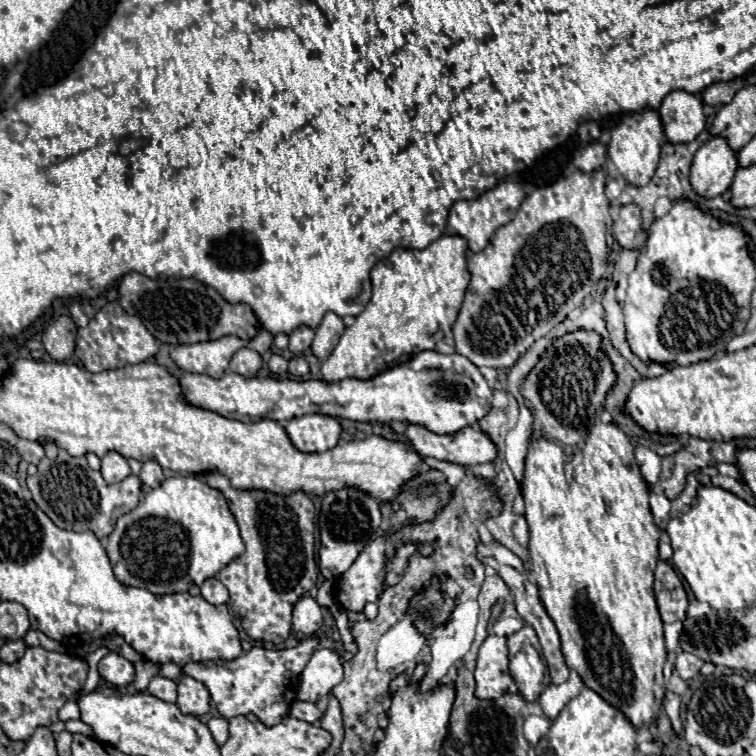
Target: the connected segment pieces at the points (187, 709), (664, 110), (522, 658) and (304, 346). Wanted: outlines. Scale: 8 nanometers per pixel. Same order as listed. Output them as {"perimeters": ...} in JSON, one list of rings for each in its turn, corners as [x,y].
{"perimeters":[[[[180,676],[176,706],[182,710],[182,714],[204,716],[210,710],[210,692],[202,682],[190,676]]],[[[684,90],[670,92],[664,98],[658,114],[662,118],[664,134],[668,142],[674,144],[692,142],[706,128],[702,100]]],[[[524,626],[516,634],[508,636],[508,650],[510,650],[510,674],[518,684],[520,694],[532,702],[538,700],[544,686],[544,662],[538,650],[532,646],[530,640],[538,640],[532,626]]],[[[300,326],[300,328],[296,328],[296,330],[290,334],[290,346],[288,346],[288,350],[290,350],[294,356],[296,356],[296,354],[302,354],[302,352],[306,352],[306,350],[310,348],[312,340],[314,340],[314,330],[308,328],[308,326]]]]}

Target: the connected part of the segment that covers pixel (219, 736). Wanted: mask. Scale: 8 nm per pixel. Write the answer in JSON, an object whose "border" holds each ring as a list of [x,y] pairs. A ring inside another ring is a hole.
{"border":[[[216,716],[208,722],[208,728],[216,740],[218,746],[222,746],[226,740],[228,740],[228,720],[222,718],[222,716]]]}

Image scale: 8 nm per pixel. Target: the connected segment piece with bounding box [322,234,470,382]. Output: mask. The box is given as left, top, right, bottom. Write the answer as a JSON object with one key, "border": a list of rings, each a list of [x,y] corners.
{"border":[[[442,234],[424,250],[396,248],[392,254],[382,258],[372,268],[372,274],[370,274],[372,298],[362,310],[362,314],[356,316],[356,322],[344,330],[332,354],[324,360],[322,380],[326,382],[336,382],[336,380],[346,380],[346,378],[370,380],[382,370],[398,366],[400,362],[406,362],[418,352],[434,350],[436,342],[444,338],[444,332],[448,332],[454,326],[458,310],[464,300],[464,292],[470,282],[470,272],[466,268],[466,252],[468,252],[466,238],[458,234],[452,234],[452,236]]]}

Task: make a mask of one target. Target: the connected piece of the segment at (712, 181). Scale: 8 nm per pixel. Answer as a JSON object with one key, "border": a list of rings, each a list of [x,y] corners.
{"border":[[[712,136],[694,156],[690,182],[698,194],[712,198],[730,190],[736,170],[738,152],[730,148],[726,138]]]}

